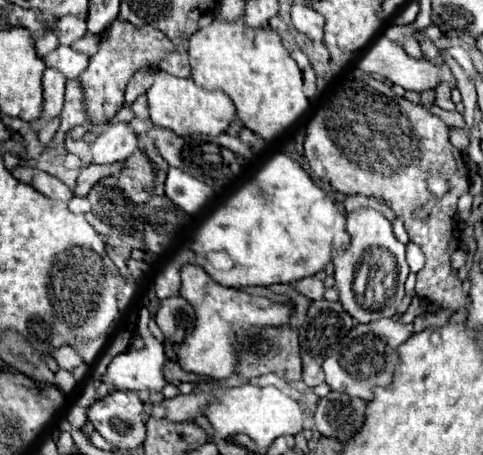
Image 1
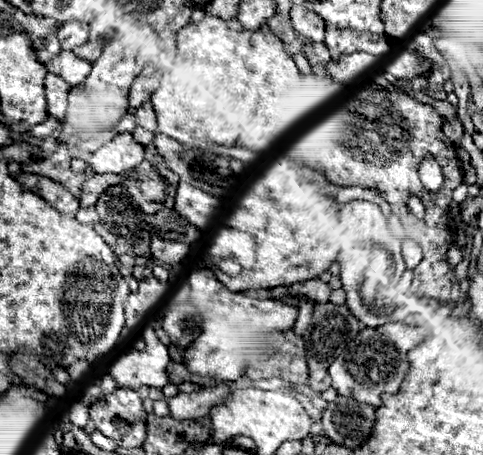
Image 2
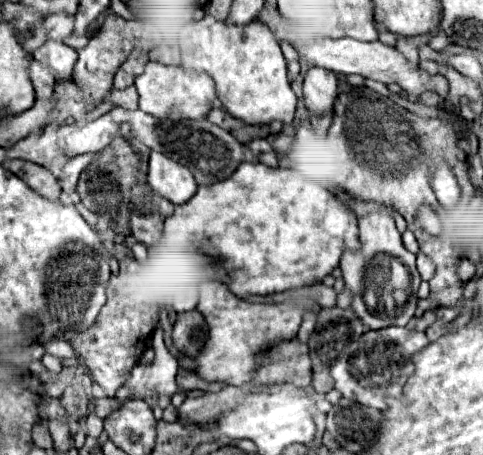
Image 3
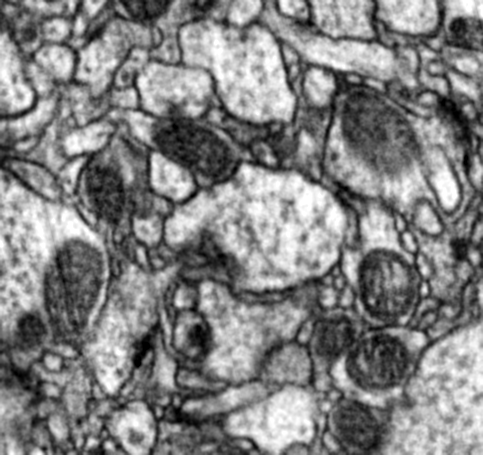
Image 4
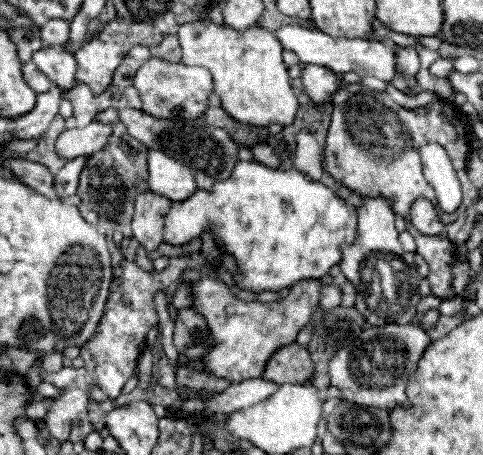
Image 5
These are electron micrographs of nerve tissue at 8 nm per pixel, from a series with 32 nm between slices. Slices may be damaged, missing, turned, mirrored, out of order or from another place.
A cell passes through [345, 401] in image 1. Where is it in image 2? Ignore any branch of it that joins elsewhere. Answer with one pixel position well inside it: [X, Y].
[346, 423]

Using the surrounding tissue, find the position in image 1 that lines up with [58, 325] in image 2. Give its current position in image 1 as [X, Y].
[44, 310]

